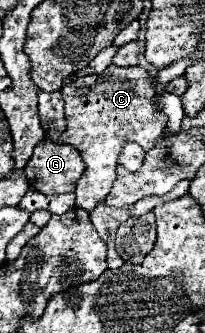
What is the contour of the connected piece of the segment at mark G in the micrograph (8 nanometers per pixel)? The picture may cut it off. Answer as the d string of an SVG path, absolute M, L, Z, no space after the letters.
M42 140L34 148L26 176L32 188L46 196L52 196L74 192L76 182L84 174L84 168L86 164L74 146L48 144L48 140Z

